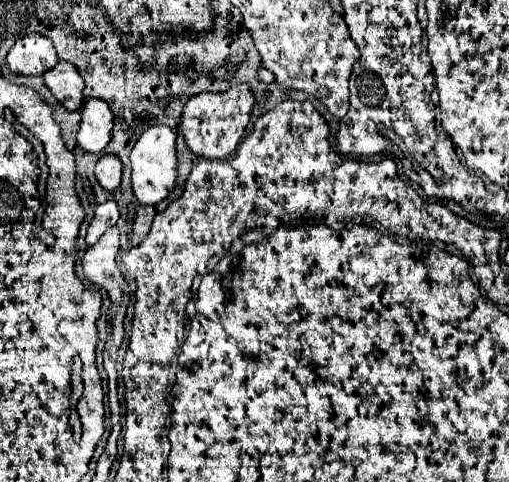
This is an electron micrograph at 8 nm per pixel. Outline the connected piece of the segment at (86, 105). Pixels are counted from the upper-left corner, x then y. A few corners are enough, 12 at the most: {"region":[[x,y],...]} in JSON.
{"region":[[85,98],[77,146],[103,152],[113,114],[105,100]]}

